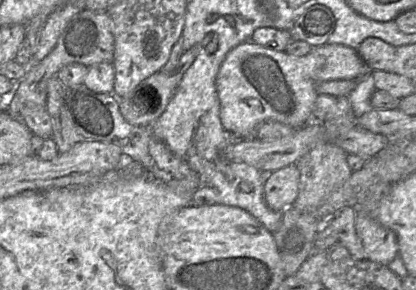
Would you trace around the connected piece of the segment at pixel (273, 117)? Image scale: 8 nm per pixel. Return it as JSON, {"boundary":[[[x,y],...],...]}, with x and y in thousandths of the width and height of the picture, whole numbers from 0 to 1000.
{"boundary":[[[594,138],[565,159],[543,190],[519,266],[519,307],[529,348],[529,414],[536,441],[565,483],[606,469],[608,448],[630,421],[668,417],[719,441],[752,407],[764,331],[760,290],[776,279],[863,272],[892,241],[868,203],[861,172],[820,152],[781,148],[750,162],[731,193],[707,193],[685,176],[663,176]]]}

